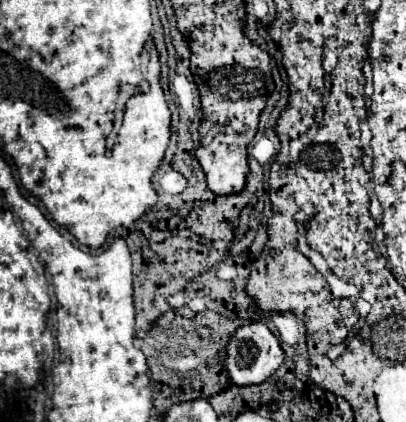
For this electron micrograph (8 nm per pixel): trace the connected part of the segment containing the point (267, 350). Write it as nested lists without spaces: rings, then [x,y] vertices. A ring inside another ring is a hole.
[[[252,322],[246,326],[240,326],[234,336],[228,342],[228,358],[226,358],[226,370],[230,374],[230,380],[238,386],[250,386],[250,384],[262,384],[268,376],[272,376],[280,366],[284,366],[286,354],[280,346],[280,340],[276,334],[270,332],[266,324]]]

